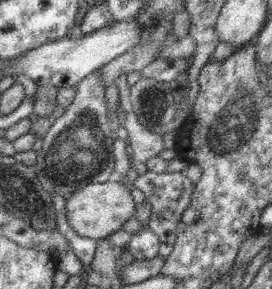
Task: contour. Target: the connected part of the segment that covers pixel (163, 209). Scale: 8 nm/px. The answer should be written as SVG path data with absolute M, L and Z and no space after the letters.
M158 155L151 157L144 163L147 171L137 175L130 185L142 192L145 196L144 201L149 202L151 206L149 224L146 226L159 238L158 255L163 259L169 256L176 243L176 227L180 224L183 211L189 206L194 186L183 172L165 172L169 162Z

